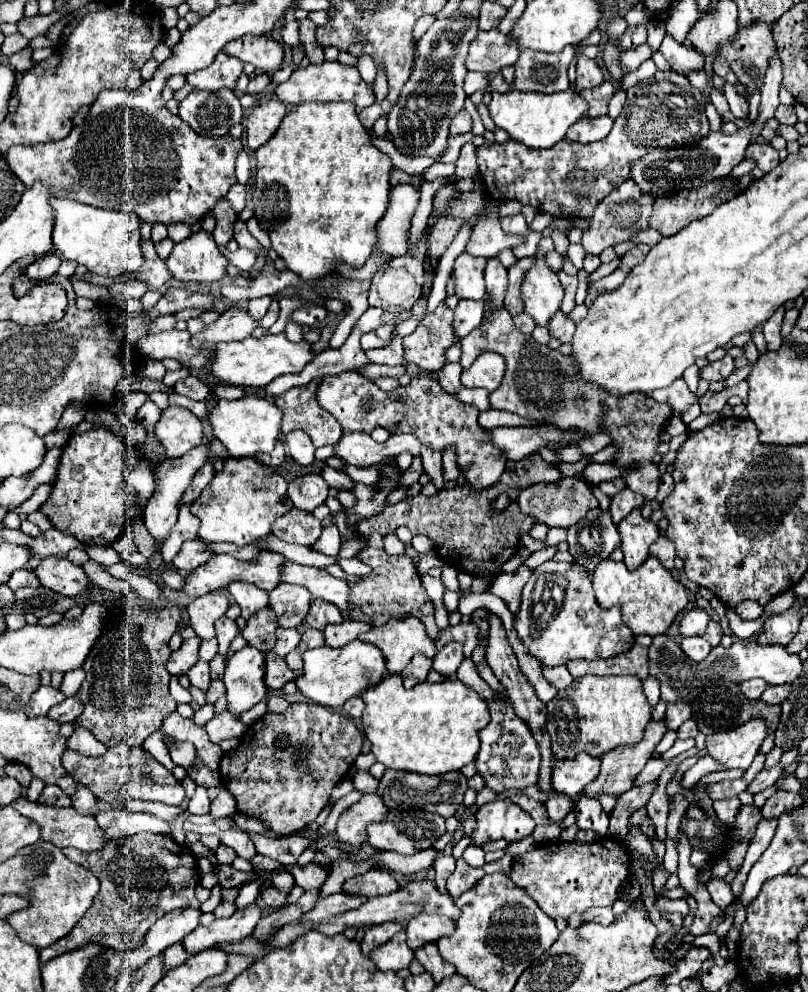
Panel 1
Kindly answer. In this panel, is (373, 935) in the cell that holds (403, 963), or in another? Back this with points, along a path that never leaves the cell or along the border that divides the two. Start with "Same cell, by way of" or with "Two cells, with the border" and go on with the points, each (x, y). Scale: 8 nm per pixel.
Two cells, with the border (370, 958), (376, 948), (380, 948), (381, 945), (387, 943), (399, 931), (404, 930)

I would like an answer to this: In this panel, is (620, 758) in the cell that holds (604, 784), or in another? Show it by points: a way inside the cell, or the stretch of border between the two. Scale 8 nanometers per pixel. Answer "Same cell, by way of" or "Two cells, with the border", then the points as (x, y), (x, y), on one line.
Same cell, by way of (607, 785)

